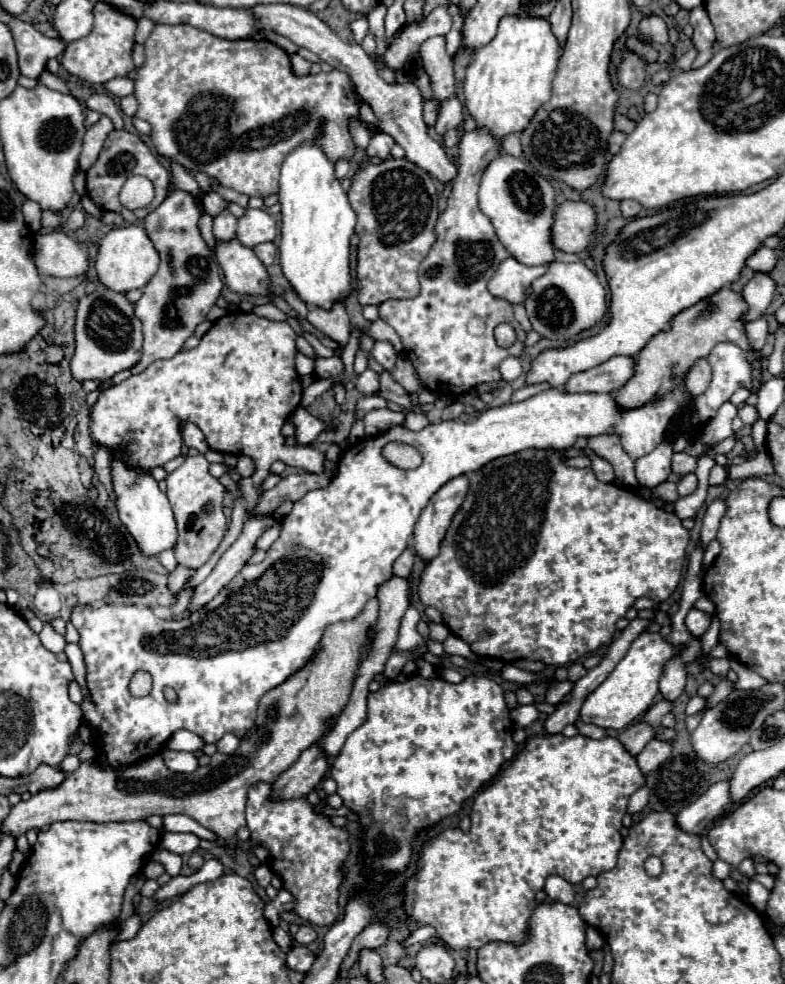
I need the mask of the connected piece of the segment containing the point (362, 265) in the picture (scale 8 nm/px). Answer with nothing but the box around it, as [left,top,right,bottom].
[348,158,438,306]

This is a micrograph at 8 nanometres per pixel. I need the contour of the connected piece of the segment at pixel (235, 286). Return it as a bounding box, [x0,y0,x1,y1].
[214,238,268,294]

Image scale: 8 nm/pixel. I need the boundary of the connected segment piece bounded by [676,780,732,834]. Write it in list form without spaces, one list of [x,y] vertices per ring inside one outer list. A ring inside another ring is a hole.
[[[728,780],[716,782],[694,804],[684,808],[676,816],[678,826],[684,832],[690,832],[690,834],[702,834],[706,830],[706,826],[716,816],[720,816],[730,802],[732,802],[732,798],[730,798],[730,782]]]

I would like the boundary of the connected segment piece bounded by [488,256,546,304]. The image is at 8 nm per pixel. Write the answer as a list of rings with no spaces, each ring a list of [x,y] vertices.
[[[508,256],[488,282],[488,290],[512,304],[522,304],[530,294],[530,284],[546,272],[546,266],[526,266]]]

